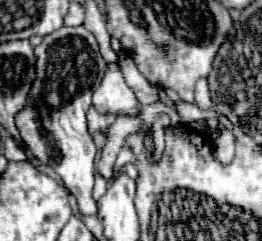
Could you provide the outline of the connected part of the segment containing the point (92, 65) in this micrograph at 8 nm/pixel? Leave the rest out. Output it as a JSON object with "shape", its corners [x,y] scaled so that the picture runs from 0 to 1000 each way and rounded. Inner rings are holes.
{"shape":[[[321,108],[290,116],[221,116],[214,133],[183,141],[153,191],[130,199],[137,216],[137,340],[115,373],[115,432],[84,465],[69,465],[69,531],[84,531],[84,581],[99,606],[130,631],[145,664],[191,672],[206,714],[244,747],[267,805],[282,805],[298,838],[298,880],[313,896],[359,896],[374,880],[374,838],[351,822],[351,772],[359,772],[359,647],[366,606],[351,564],[328,539],[328,465],[351,440],[351,365],[366,365],[389,340],[405,257],[374,216],[374,174],[344,124]]]}

